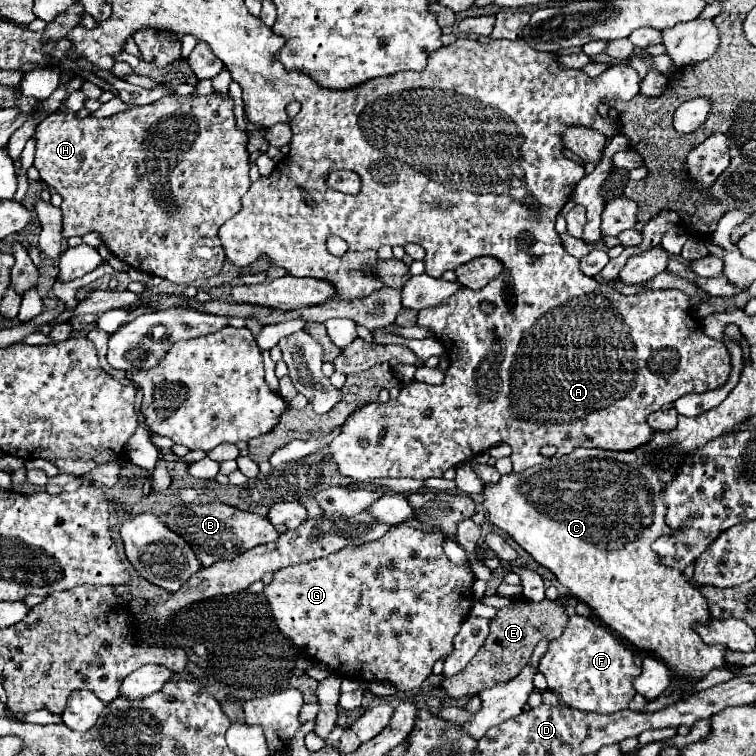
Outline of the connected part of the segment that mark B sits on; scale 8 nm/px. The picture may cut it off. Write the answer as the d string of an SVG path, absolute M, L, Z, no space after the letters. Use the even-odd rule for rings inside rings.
M222 502L170 506L166 512L164 524L172 532L178 532L178 536L182 536L190 544L190 548L194 550L194 554L202 566L212 566L218 560L232 560L234 556L240 556L242 552L246 552L254 546L274 542L278 538L278 532L266 518L262 518L254 512L238 510L238 508L222 504Z

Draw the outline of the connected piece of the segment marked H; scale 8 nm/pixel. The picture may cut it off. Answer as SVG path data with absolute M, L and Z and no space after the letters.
M208 94L208 96L166 96L154 104L148 106L132 106L126 112L120 112L116 116L110 118L78 118L76 112L68 110L64 104L50 114L48 118L44 118L34 132L34 140L36 140L36 160L34 166L40 172L40 178L56 188L56 192L62 196L62 234L64 238L72 238L72 236L84 236L88 232L98 232L102 236L102 242L108 246L108 250L128 262L128 266L152 274L152 276L160 276L166 278L174 284L188 284L194 282L198 278L210 278L216 276L222 270L224 264L224 248L222 242L218 238L218 230L220 226L230 220L238 210L240 210L240 200L246 194L248 186L250 186L250 178L248 178L248 168L250 168L250 160L248 160L248 152L246 152L246 142L248 142L248 134L240 132L236 128L236 120L234 120L234 112L232 112L232 98L220 98L216 94Z

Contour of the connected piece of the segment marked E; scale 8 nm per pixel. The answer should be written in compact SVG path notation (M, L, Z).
M514 598L512 604L506 608L500 608L498 614L490 620L490 634L484 642L484 646L478 650L478 654L470 660L462 672L458 672L452 678L442 680L444 692L454 698L470 698L480 694L486 688L496 686L498 682L512 680L522 672L522 668L528 664L534 646L540 640L554 640L562 634L564 626L568 622L568 614L564 612L564 606L552 600L542 600L542 602L530 602L526 598Z

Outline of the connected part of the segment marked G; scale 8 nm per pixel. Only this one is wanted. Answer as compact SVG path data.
M398 524L398 526L392 526L376 542L366 542L362 546L348 546L326 558L318 558L318 560L312 560L306 564L296 564L296 566L274 572L274 580L264 586L264 596L268 598L268 604L272 608L272 616L276 620L278 630L294 646L298 646L308 658L324 664L332 674L336 674L340 678L358 678L362 682L392 682L394 686L398 686L400 692L410 692L410 690L418 688L432 674L434 662L446 660L446 656L452 652L452 638L458 634L462 620L466 620L466 616L470 614L470 608L472 608L474 580L476 580L474 574L466 566L458 566L452 560L448 560L448 556L444 552L444 536L438 530L424 532L424 530L412 528L408 524Z

